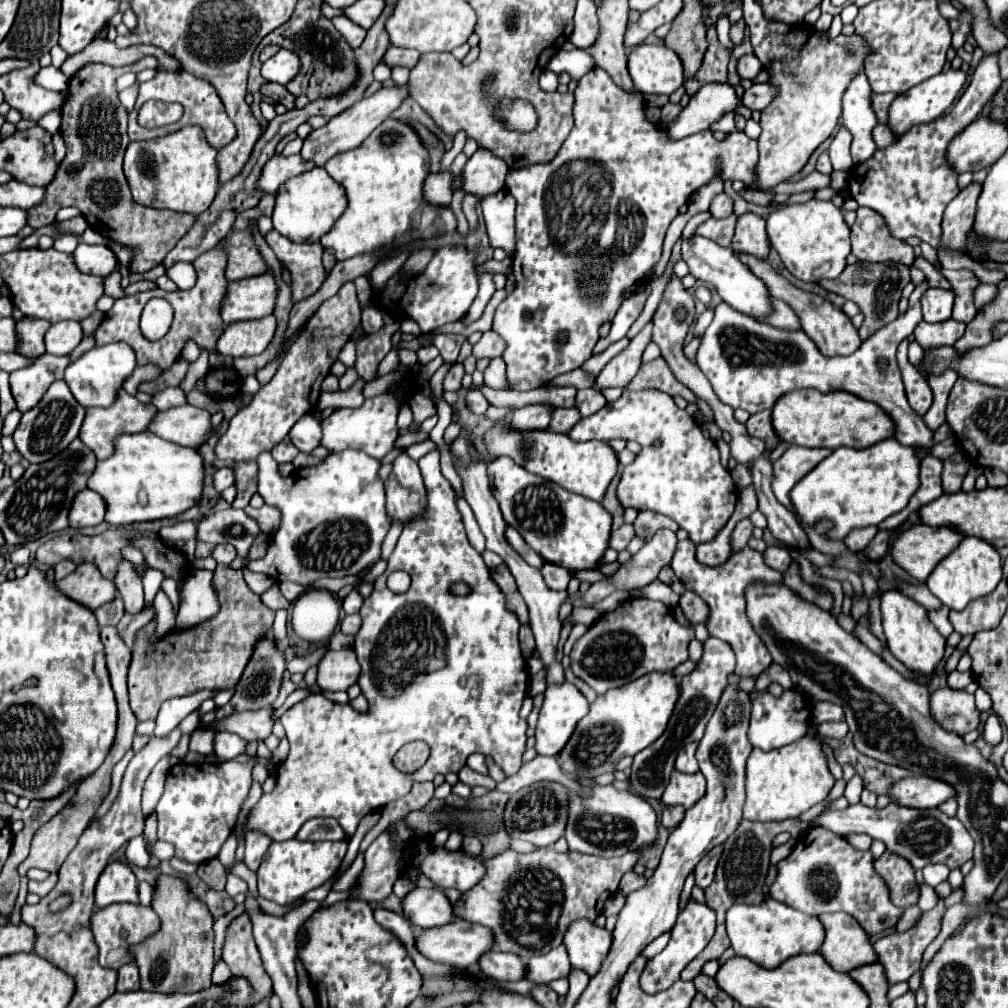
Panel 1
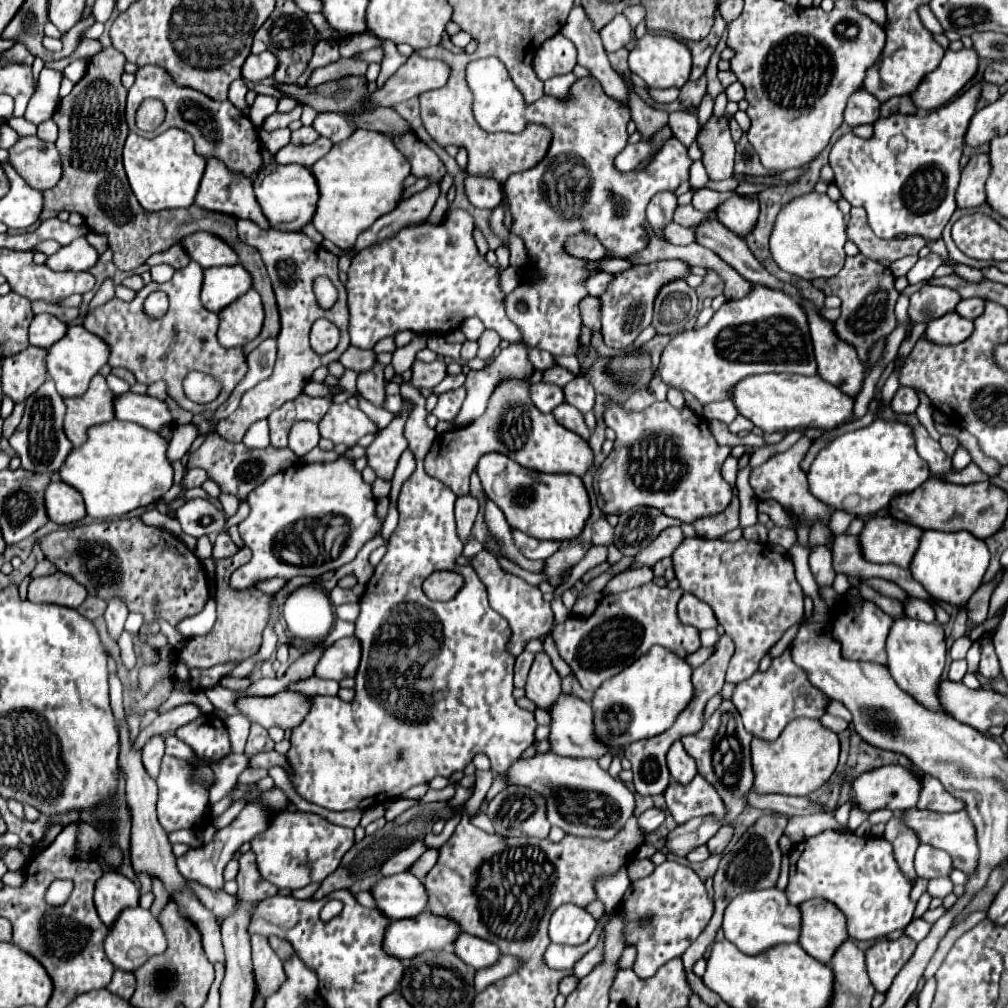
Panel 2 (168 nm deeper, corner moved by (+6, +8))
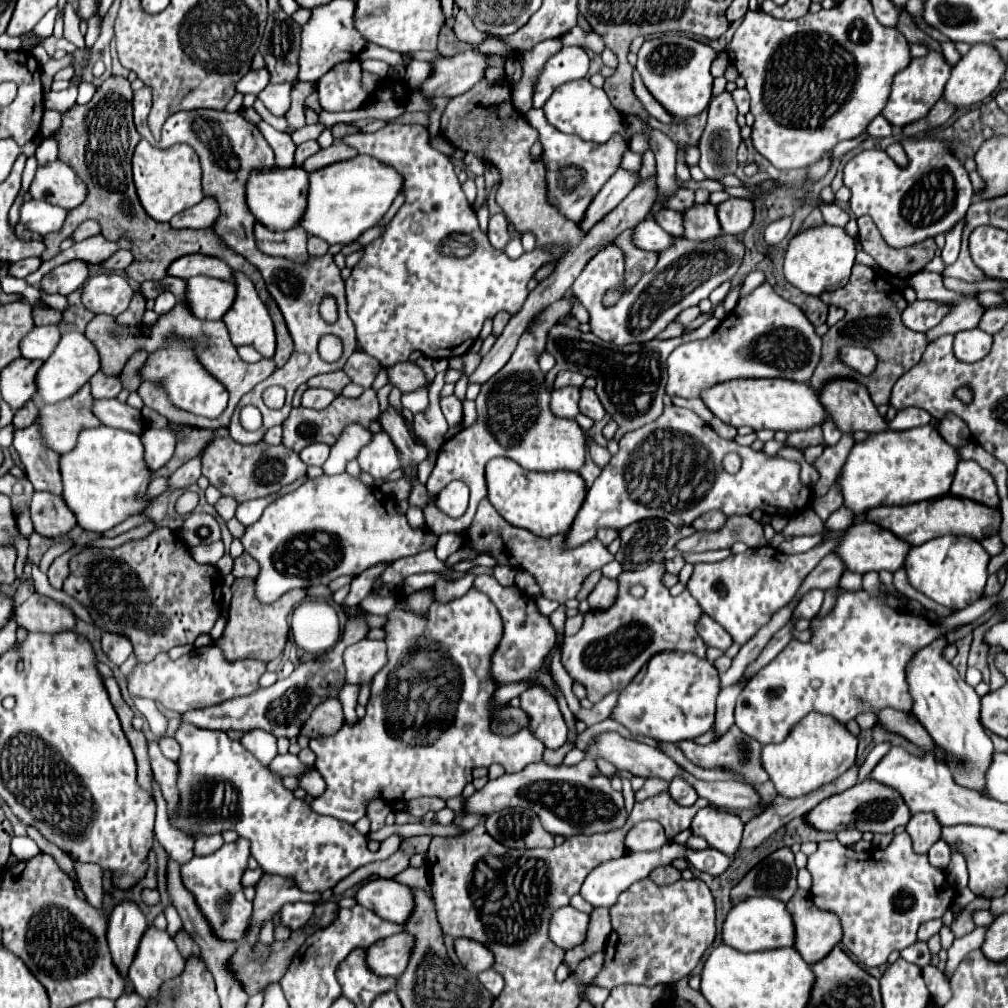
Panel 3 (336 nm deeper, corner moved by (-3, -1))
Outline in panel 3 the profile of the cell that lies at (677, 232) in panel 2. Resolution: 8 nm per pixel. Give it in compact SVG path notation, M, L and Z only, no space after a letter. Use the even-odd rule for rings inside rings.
M651 217L643 219L635 229L633 229L633 245L643 251L663 251L673 243L673 235L665 233Z

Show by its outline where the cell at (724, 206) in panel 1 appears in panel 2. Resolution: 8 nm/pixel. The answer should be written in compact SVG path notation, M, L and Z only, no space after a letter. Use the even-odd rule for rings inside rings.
M710 118L702 134L698 136L698 144L704 152L704 168L710 176L710 180L720 182L732 178L732 166L734 166L734 142L730 138L728 118L722 120Z

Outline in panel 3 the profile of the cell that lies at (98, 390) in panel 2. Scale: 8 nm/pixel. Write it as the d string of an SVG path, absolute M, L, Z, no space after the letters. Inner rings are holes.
M87 383L81 387L81 391L77 391L77 395L57 405L41 405L37 421L45 447L57 453L67 453L73 449L81 429L99 427L101 421L93 415L91 405L93 397Z

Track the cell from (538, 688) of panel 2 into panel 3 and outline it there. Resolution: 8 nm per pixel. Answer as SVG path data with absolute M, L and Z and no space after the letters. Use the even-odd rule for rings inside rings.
M527 689L521 695L521 709L529 715L529 731L545 743L545 749L559 749L567 741L567 725L557 701L543 689Z

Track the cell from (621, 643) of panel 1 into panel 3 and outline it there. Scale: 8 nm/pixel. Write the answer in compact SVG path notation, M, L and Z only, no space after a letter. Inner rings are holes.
M651 563L641 571L623 571L617 577L617 601L609 609L587 611L579 633L565 637L561 661L573 681L579 681L587 687L589 701L597 703L607 693L627 687L641 667L661 651L691 651L699 657L705 657L707 645L695 629L697 619L703 615L699 603L689 595L689 591L673 597L663 585L663 575L663 563ZM633 583L645 585L647 593L643 599L629 595L629 585Z

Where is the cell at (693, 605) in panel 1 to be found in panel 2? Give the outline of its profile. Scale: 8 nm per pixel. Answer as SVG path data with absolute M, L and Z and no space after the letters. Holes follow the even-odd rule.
M682 594L680 602L678 602L678 618L684 624L696 626L698 630L716 628L716 624L718 624L712 608L706 602L700 602L694 594Z

